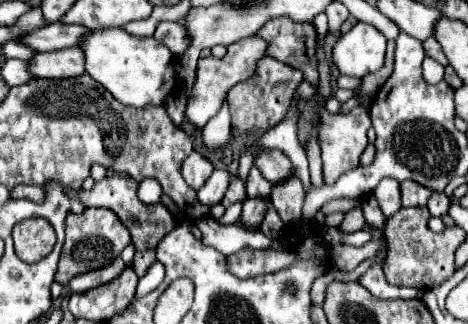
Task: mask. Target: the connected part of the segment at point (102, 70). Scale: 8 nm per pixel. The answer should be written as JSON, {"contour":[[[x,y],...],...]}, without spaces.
{"contour":[[[98,29],[84,37],[80,47],[86,53],[86,73],[130,107],[146,107],[150,103],[164,105],[178,79],[172,51],[154,37],[134,37],[124,29]]]}

